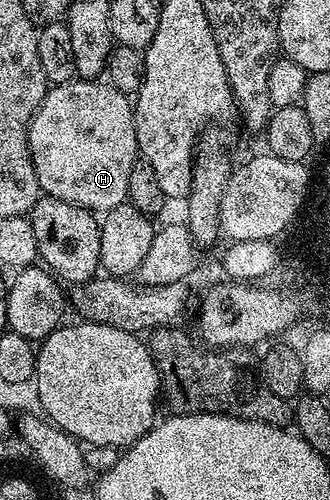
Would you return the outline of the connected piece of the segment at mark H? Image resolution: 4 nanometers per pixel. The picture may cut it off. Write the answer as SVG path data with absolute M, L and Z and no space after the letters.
M73 79L52 85L28 125L28 146L41 194L103 215L128 200L130 171L138 159L133 102L129 94L119 93L112 84L100 79Z

